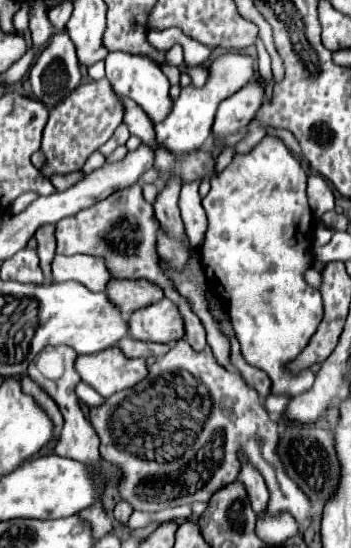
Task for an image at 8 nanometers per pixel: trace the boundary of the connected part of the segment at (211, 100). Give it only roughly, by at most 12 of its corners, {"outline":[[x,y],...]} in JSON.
{"outline":[[217,57],[201,89],[181,89],[157,141],[201,149],[219,103],[253,77],[253,59]]}

